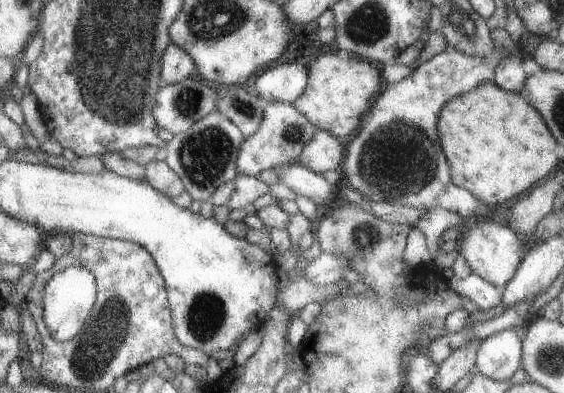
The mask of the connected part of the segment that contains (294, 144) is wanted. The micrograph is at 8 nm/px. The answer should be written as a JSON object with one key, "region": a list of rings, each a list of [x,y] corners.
{"region":[[[264,103],[256,130],[243,138],[237,150],[234,161],[236,172],[239,175],[257,177],[266,168],[291,163],[316,129],[290,103]]]}

